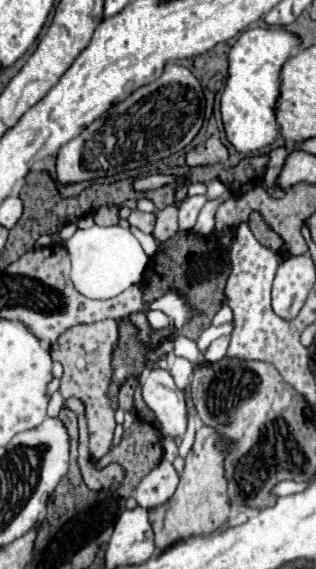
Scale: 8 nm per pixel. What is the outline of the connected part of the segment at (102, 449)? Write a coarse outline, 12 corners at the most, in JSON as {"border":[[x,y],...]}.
{"border":[[112,319],[64,331],[50,345],[60,393],[86,405],[90,453],[112,447],[106,397],[118,339]]}

